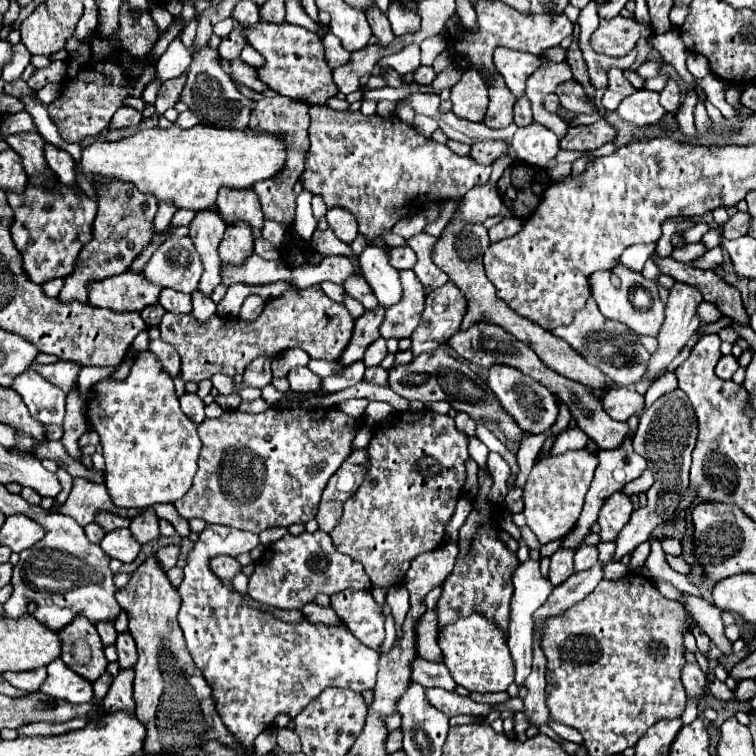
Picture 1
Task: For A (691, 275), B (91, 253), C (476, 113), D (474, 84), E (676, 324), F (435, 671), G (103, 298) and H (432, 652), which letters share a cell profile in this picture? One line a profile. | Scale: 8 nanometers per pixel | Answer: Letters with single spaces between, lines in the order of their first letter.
A
B
C D
E
F
G
H

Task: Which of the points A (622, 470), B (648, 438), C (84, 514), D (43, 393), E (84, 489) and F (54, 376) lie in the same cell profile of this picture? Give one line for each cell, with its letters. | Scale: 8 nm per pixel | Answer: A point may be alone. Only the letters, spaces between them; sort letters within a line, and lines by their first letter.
A
B
C E
D
F

